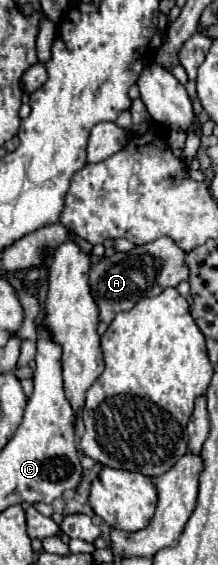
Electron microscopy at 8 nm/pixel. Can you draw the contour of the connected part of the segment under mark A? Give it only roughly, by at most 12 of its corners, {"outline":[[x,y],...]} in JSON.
{"outline":[[170,238],[90,270],[100,320],[188,280]]}

